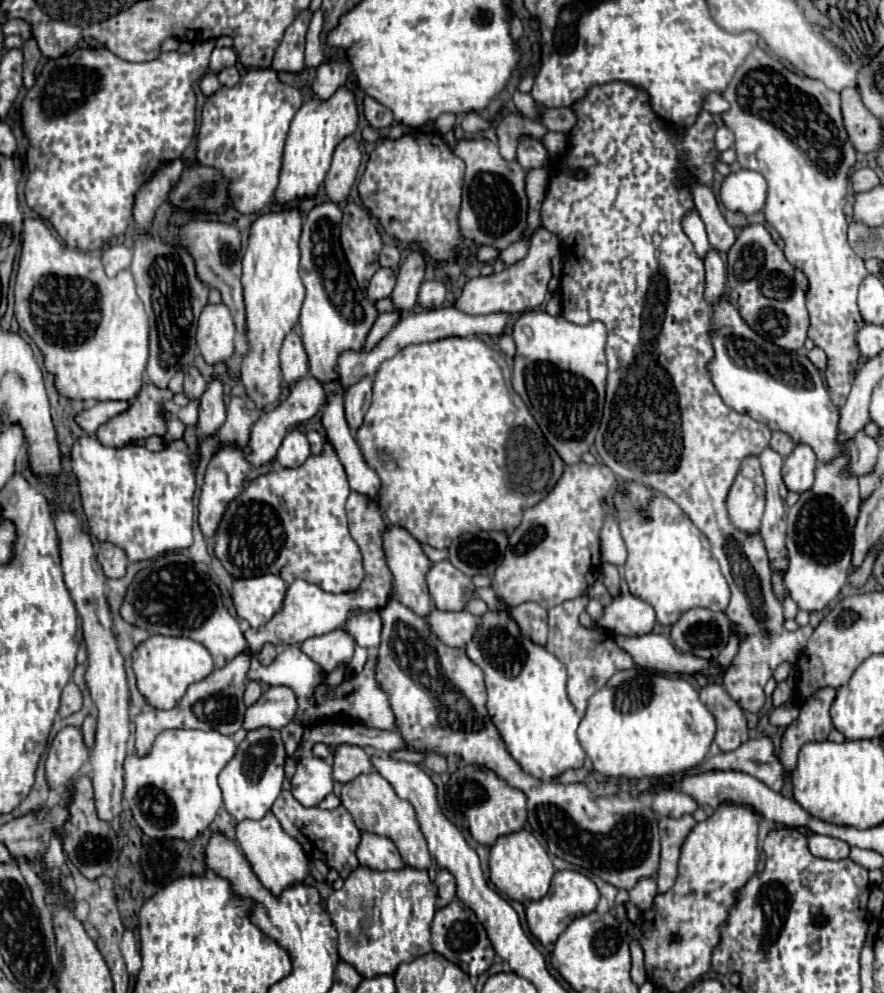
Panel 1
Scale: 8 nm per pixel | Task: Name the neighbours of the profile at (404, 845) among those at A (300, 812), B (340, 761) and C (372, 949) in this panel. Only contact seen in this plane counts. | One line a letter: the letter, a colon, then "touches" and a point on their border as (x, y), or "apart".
A: touches (351, 818)
B: touches (356, 777)
C: touches (416, 868)

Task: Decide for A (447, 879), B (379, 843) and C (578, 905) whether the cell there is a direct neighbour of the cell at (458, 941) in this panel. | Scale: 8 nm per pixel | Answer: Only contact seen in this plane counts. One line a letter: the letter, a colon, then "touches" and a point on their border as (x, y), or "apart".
A: touches (447, 904)
B: apart
C: apart

